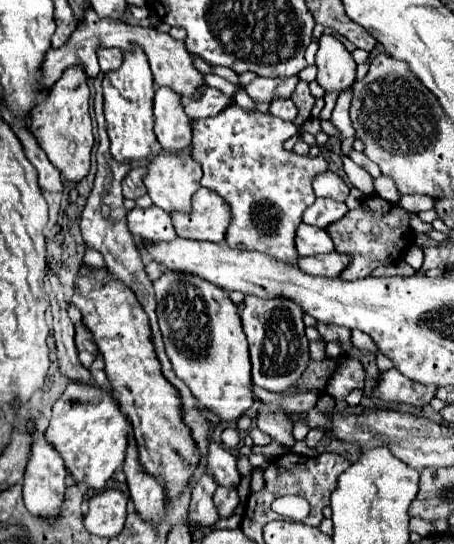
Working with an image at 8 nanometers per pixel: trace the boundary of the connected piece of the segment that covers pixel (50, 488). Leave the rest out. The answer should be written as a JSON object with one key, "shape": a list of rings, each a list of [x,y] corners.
{"shape":[[[35,429],[35,443],[31,447],[31,457],[25,469],[25,483],[23,483],[23,501],[29,513],[51,523],[59,515],[63,505],[65,477],[67,477],[67,471],[65,471],[65,463],[61,455],[47,443],[45,435],[39,429]]]}

